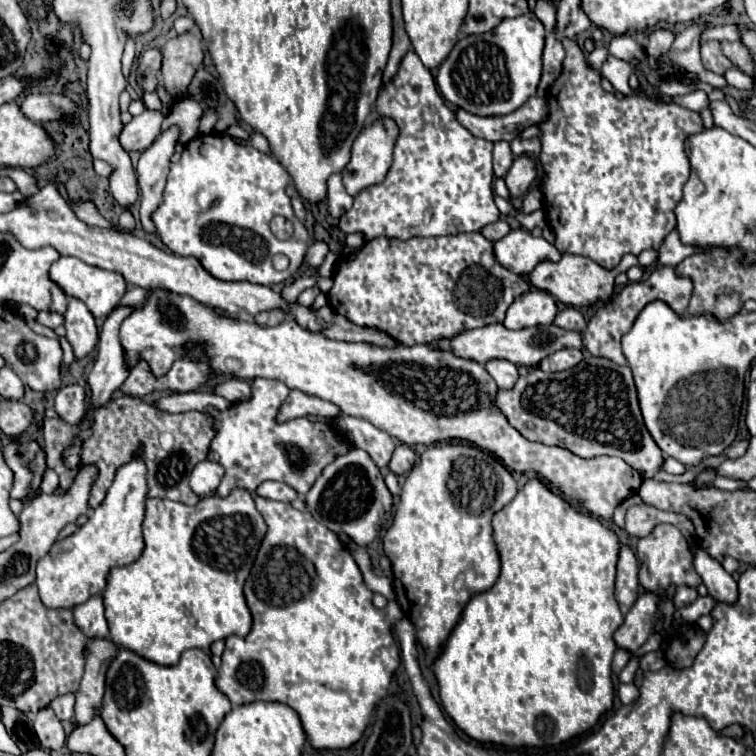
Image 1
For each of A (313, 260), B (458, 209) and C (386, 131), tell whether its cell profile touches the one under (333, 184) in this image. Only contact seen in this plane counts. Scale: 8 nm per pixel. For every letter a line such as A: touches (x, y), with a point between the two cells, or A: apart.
A: apart
B: touches (347, 209)
C: touches (344, 186)

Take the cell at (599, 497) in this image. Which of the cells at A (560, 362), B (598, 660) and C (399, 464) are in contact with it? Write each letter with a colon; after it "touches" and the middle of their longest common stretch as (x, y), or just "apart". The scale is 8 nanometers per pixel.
A: apart
B: touches (542, 480)
C: touches (407, 445)

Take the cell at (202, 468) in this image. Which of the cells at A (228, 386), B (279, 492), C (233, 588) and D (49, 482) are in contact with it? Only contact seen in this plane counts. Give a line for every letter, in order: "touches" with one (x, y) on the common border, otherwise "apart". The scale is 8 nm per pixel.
A: apart
B: apart
C: touches (208, 495)
D: apart

